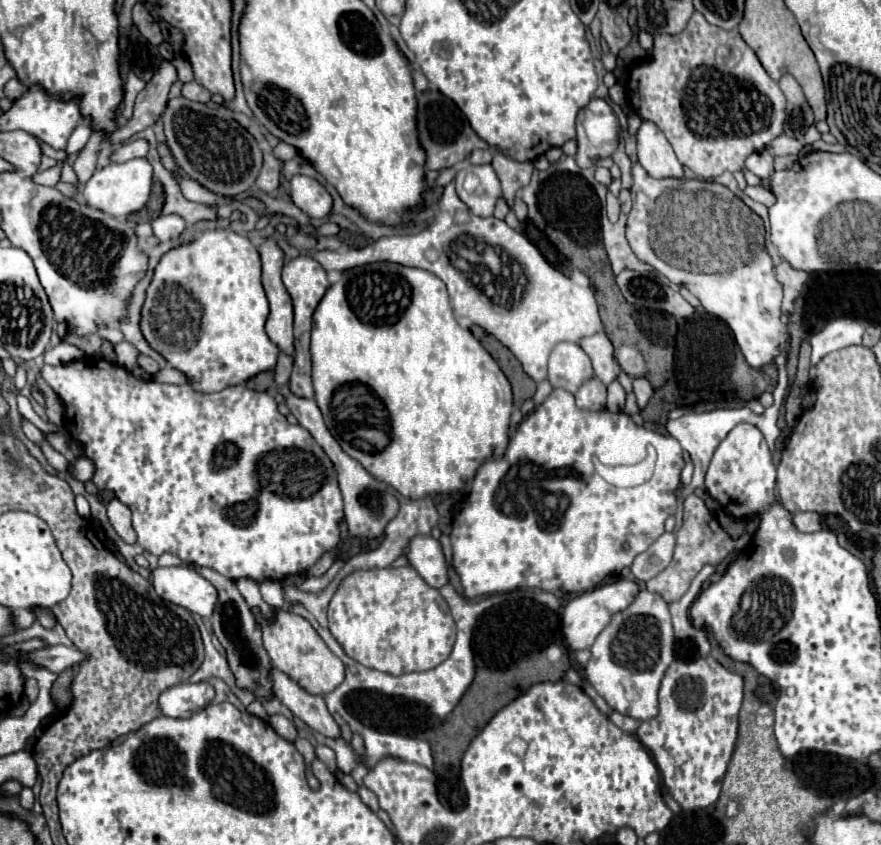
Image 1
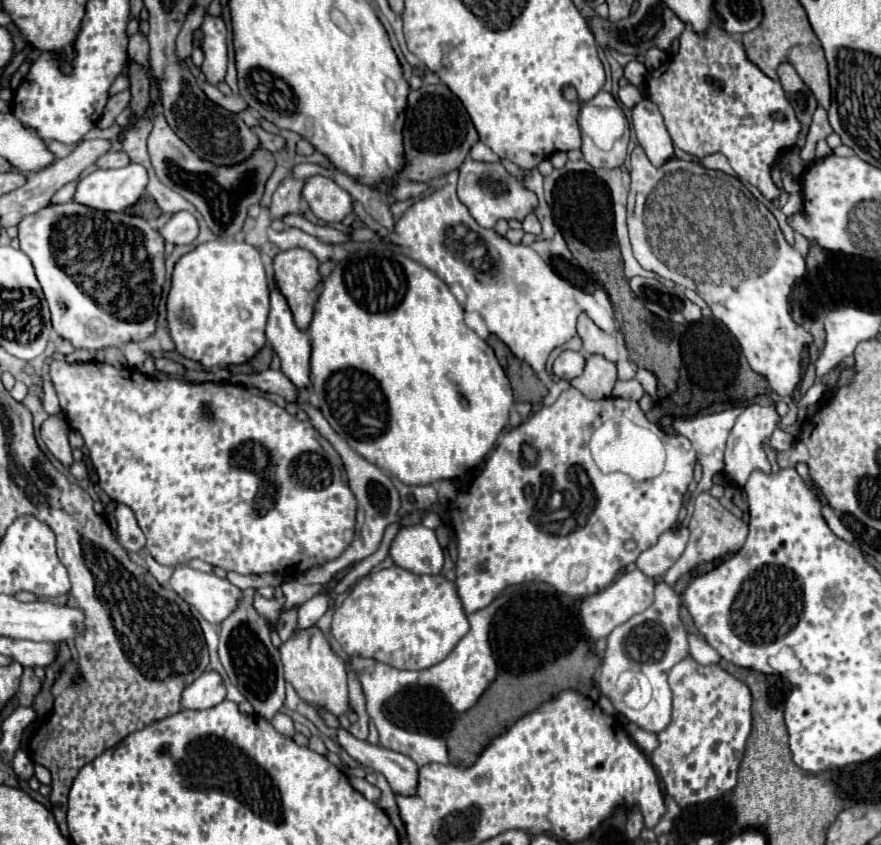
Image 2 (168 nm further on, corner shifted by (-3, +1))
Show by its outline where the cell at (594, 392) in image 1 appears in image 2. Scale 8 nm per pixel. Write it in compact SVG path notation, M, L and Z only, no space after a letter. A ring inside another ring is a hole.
M589 355L583 373L575 377L571 385L589 399L603 399L611 395L615 381L617 381L615 363L607 361L603 355Z

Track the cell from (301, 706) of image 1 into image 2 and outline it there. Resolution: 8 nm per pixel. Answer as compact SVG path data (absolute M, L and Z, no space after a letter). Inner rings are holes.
M319 709L325 723L333 729L337 729L337 741L339 745L357 759L363 767L371 767L377 773L383 773L389 781L391 789L397 795L415 795L417 793L417 781L419 781L419 767L413 763L411 757L395 753L391 749L385 749L381 745L369 745L367 741L355 739L349 731L343 731L339 727L339 721L335 715Z

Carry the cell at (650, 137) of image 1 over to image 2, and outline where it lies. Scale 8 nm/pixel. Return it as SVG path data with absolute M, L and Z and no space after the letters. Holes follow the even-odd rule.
M643 97L631 109L631 119L633 119L633 129L637 133L639 145L645 149L653 165L663 165L667 159L675 155L671 137L663 123L663 117L651 99Z

